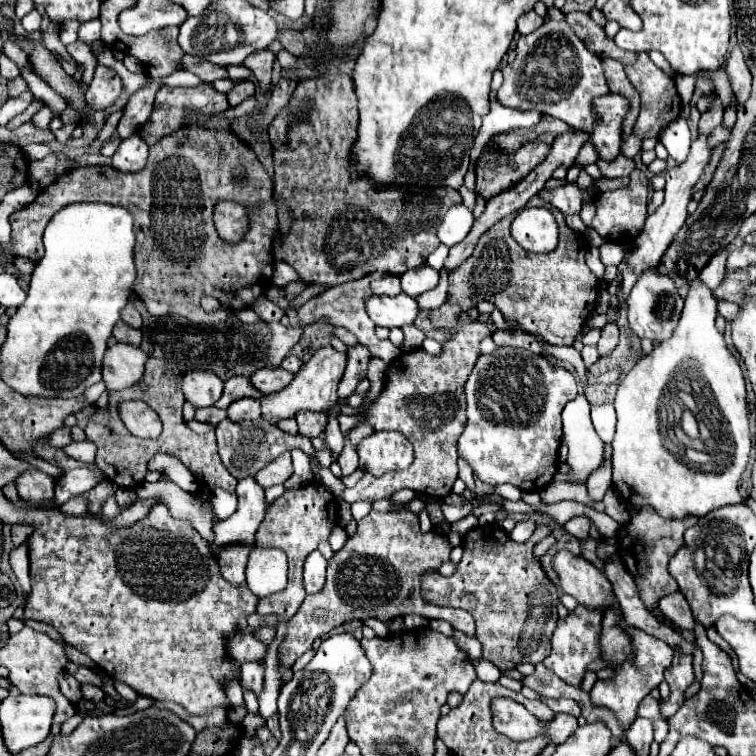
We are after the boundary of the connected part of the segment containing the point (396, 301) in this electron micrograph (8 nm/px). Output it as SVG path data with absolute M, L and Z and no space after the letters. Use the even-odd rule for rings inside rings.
M405 292L395 298L371 296L367 300L367 314L377 326L393 328L393 326L413 324L419 314L419 306L417 306L417 300Z

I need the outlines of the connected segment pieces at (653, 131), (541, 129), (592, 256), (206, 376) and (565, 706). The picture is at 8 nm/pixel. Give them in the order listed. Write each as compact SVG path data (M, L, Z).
M641 52L637 62L633 66L627 66L627 76L631 78L631 84L635 86L635 90L641 96L641 112L639 112L639 118L635 122L633 132L643 136L643 139L657 138L659 130L663 126L667 126L667 122L675 120L679 116L679 112L681 112L681 100L679 100L677 90L675 90L675 80L671 76L667 76L663 70L659 70L649 60L647 52Z
M543 116L541 122L539 122L537 126L533 126L533 130L535 130L537 134L545 134L545 132L549 132L549 134L553 134L555 138L561 136L561 134L573 134L573 132L575 132L571 126L559 122L559 120L555 120L555 118L547 118L547 116Z
M589 246L587 250L587 266L591 268L591 272L597 276L597 278L603 278L603 262L599 260L599 248L597 246Z
M193 370L183 376L183 394L195 408L213 406L223 392L223 380L211 370Z
M541 697L540 700L547 704L555 713L566 713L576 718L578 718L582 713L579 704L572 699L561 698L555 700Z

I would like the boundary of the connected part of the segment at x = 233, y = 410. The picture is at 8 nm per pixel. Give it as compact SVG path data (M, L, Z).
M241 398L241 400L235 400L229 408L229 420L237 420L237 422L243 422L243 420L259 420L261 418L261 400L257 398Z

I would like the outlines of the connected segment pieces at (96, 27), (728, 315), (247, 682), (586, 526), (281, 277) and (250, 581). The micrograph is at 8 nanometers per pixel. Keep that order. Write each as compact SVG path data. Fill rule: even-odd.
M99 18L91 20L91 22L85 22L81 28L79 28L79 40L85 42L85 44L91 44L95 40L101 40L101 21Z
M717 298L717 310L725 320L733 320L735 314L739 312L739 306L735 302L725 302L725 300Z
M259 662L243 664L243 690L253 692L257 698L263 692L263 668L259 666Z
M576 516L564 524L564 528L575 538L582 540L589 536L591 521L586 516Z
M277 262L275 264L275 272L273 272L273 284L277 286L287 286L289 282L299 280L297 272L287 264L287 262Z
M255 548L245 571L246 583L259 598L275 594L287 584L287 556L281 550ZM263 552L263 554L261 554Z

